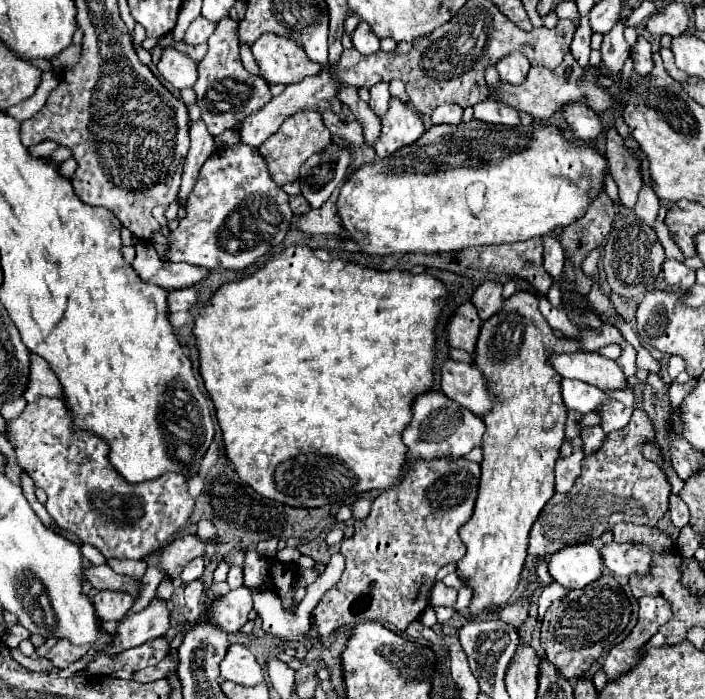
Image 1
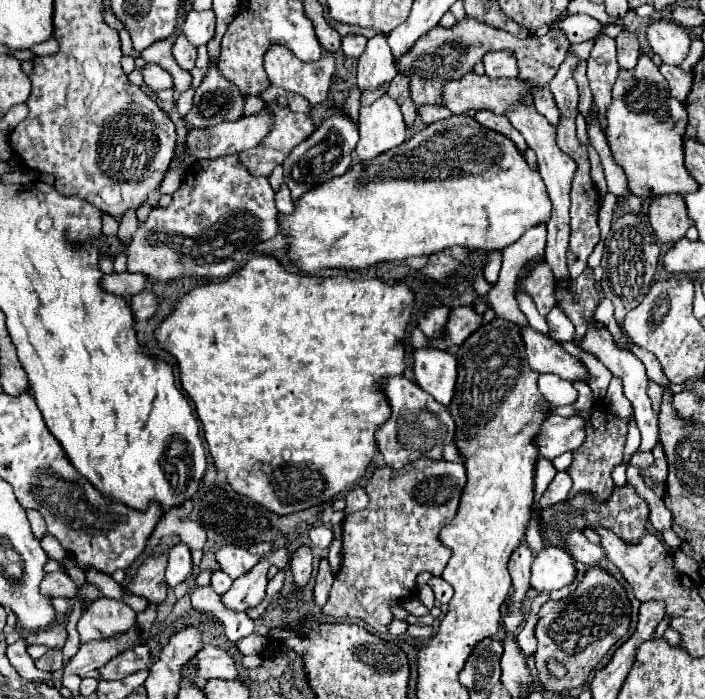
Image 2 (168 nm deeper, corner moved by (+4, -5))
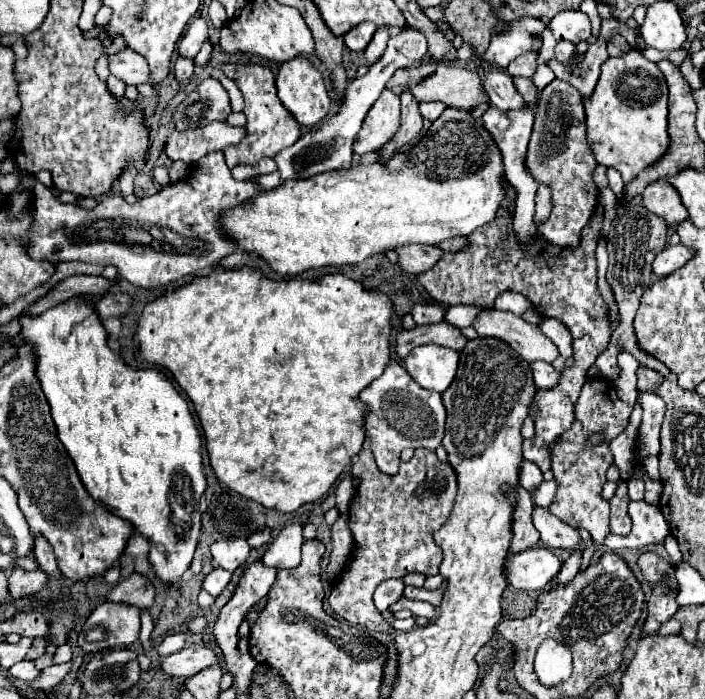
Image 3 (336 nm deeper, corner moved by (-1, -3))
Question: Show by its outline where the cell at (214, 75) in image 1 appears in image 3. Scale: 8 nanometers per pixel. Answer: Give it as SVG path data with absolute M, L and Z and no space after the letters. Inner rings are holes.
M217 79L201 81L175 109L175 127L179 131L197 129L213 121L225 121L231 115L231 101Z

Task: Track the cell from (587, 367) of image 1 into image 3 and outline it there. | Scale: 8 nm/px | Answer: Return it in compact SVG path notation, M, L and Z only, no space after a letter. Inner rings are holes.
M489 309L479 315L473 323L479 337L499 337L511 345L525 361L547 361L553 363L559 357L555 343L543 335L537 325L523 321L521 317L509 311Z

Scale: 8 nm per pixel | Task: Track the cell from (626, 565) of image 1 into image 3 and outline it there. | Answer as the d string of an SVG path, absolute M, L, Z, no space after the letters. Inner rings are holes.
M537 507L533 513L533 525L541 533L541 543L549 549L563 549L575 551L581 545L581 535L575 527L567 525L553 513L543 507Z

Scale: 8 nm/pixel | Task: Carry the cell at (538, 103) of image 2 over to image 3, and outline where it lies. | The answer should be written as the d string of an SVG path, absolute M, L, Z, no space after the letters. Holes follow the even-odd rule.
M515 77L513 79L513 83L517 85L517 91L525 97L525 101L539 101L539 89L533 85L533 81L531 79L525 79L525 77Z

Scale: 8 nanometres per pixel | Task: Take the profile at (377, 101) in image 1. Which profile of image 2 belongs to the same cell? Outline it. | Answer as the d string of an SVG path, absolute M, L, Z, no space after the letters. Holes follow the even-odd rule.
M376 35L368 41L366 49L358 57L358 87L360 91L376 89L380 83L390 83L398 75L392 51L386 37Z

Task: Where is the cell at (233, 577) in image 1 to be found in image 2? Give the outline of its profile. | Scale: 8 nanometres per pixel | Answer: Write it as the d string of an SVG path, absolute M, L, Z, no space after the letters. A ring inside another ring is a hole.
M214 571L210 585L212 585L212 589L214 589L218 595L224 595L224 591L230 589L232 579L230 579L228 575L224 575L224 571Z

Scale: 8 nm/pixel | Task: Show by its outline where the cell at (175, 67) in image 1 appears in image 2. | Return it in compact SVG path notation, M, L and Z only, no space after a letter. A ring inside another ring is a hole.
M144 65L142 69L142 77L144 83L152 89L152 91L160 91L160 89L172 89L172 77L168 71L164 71L160 65Z

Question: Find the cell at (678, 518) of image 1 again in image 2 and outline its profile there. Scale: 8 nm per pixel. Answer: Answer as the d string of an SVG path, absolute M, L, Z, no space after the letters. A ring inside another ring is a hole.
M636 483L634 487L636 487L636 495L640 495L640 499L644 499L648 503L648 511L650 511L648 521L654 525L654 529L658 529L658 531L670 529L672 527L672 513L666 509L662 497L658 497L644 483Z

